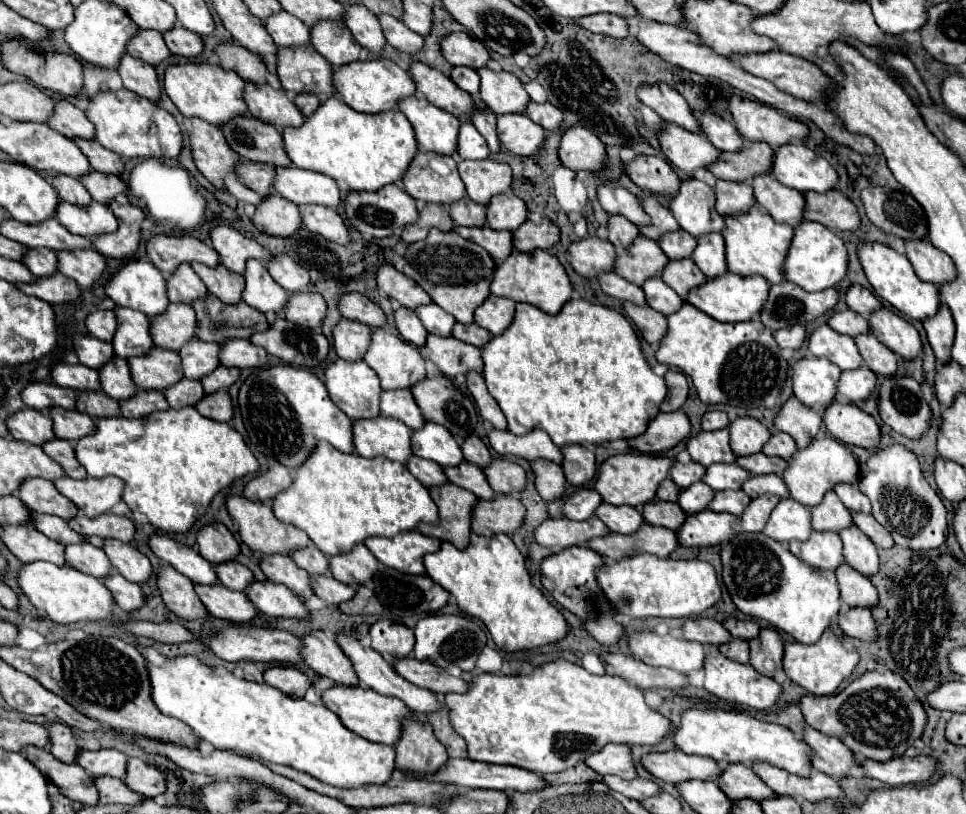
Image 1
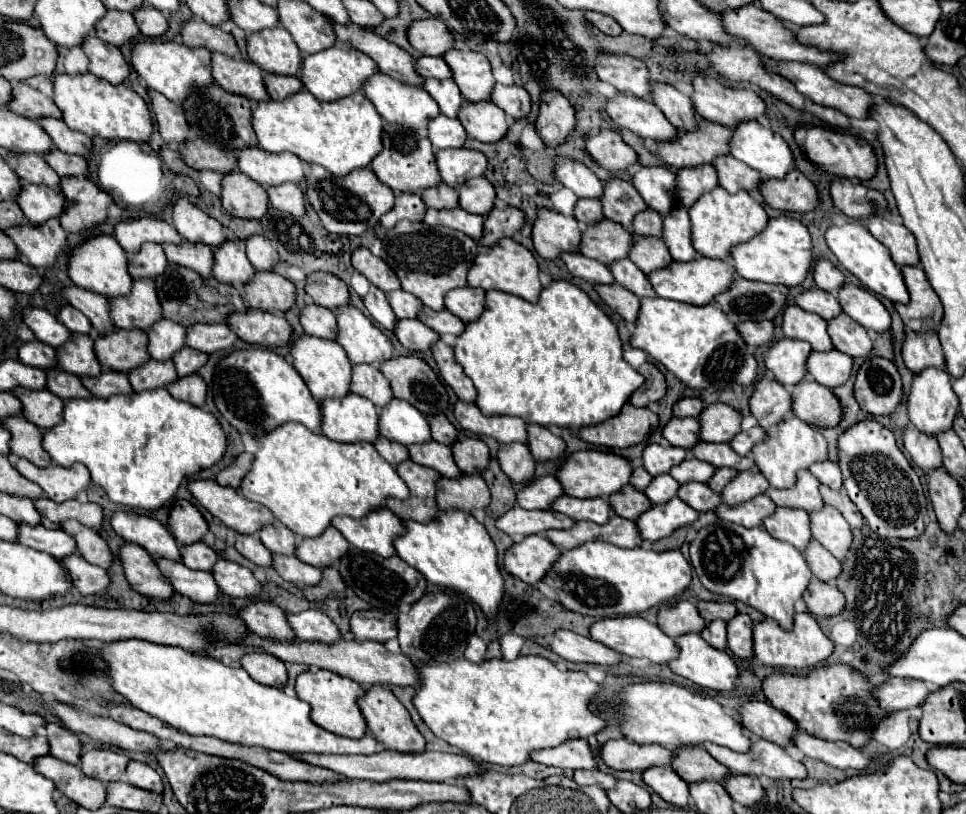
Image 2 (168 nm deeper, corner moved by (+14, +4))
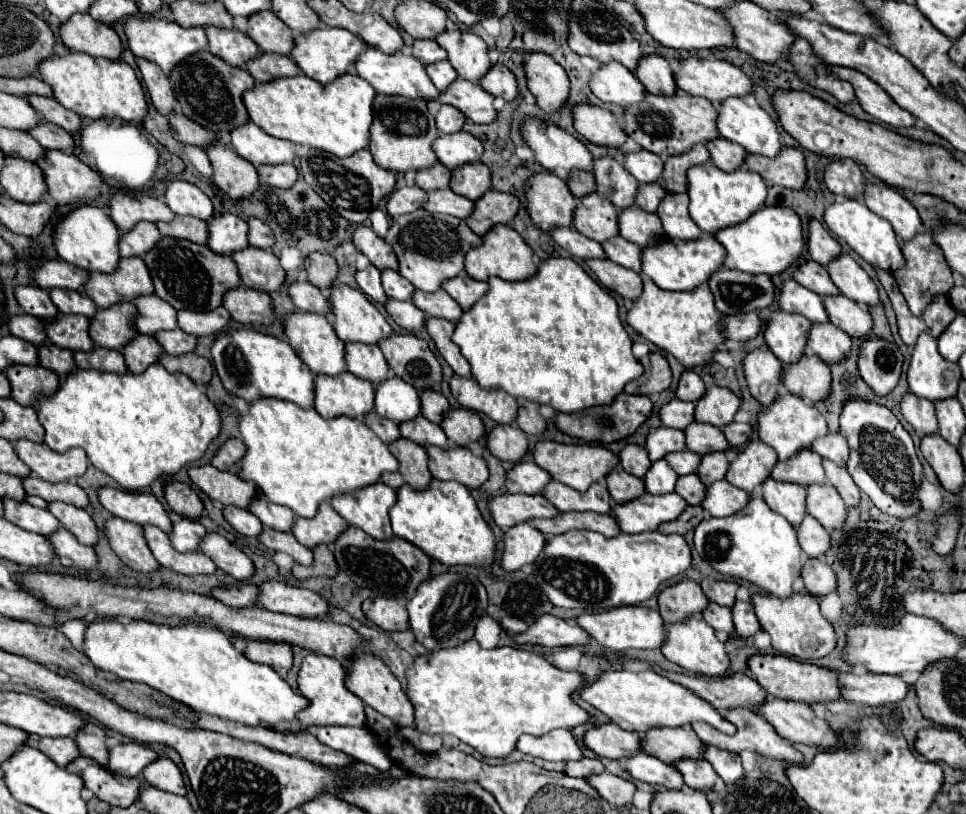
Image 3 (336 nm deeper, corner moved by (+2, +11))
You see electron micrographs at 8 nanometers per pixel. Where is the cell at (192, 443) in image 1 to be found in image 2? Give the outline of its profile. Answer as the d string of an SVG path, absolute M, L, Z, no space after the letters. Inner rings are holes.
M165 388L109 398L73 398L63 406L63 420L43 430L45 452L59 466L81 462L115 504L157 510L171 500L179 484L225 454L225 434L217 418L173 398Z

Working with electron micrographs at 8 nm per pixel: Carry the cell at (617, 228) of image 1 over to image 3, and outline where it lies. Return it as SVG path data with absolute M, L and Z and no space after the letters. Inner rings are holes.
M571 173L569 175L569 181L567 181L571 193L579 199L579 197L585 197L589 193L595 191L597 183L595 183L595 177L589 175L589 173Z

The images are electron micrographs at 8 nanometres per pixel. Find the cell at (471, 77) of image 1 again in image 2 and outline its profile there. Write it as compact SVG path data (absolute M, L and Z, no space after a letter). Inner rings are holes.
M419 56L415 60L415 72L421 78L451 78L451 70L445 60L435 56Z

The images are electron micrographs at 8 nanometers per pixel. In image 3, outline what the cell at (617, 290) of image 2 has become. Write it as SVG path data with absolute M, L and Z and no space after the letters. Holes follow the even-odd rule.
M609 259L605 261L587 261L587 265L595 271L597 279L611 291L619 293L625 299L635 301L643 293L643 281L639 273L625 269Z

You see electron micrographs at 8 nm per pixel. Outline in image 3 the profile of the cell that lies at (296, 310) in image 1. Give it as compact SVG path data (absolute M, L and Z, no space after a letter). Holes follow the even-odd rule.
M247 247L241 253L233 255L241 281L249 289L273 293L285 285L285 269L273 251L263 251L257 247Z

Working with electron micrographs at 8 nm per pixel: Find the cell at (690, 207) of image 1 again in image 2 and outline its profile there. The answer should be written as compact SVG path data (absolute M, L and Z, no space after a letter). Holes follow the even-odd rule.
M641 166L635 168L631 182L649 208L659 214L667 214L673 208L675 174L671 170L663 166Z

